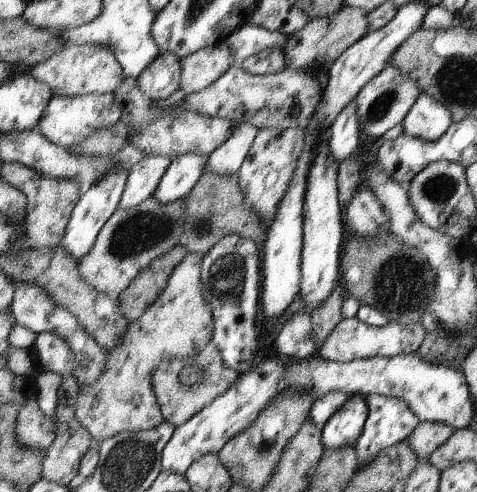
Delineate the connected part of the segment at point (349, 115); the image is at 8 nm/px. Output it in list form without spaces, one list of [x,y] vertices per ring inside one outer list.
[[[354,99],[348,106],[344,106],[344,109],[336,116],[334,124],[330,126],[328,148],[336,166],[340,166],[342,160],[346,160],[357,150],[361,132],[358,109]]]

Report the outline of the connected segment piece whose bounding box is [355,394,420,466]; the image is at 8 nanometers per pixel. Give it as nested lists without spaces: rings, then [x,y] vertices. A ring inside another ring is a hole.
[[[378,394],[362,395],[366,406],[368,406],[367,423],[363,427],[363,435],[355,444],[356,458],[361,466],[374,462],[374,458],[386,448],[396,446],[396,444],[406,441],[408,436],[419,427],[420,420],[415,416],[406,401],[397,397],[388,397]]]

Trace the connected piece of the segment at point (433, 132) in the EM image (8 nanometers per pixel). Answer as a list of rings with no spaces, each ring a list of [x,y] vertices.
[[[422,93],[402,126],[406,135],[436,142],[452,124],[451,110],[429,94]]]

